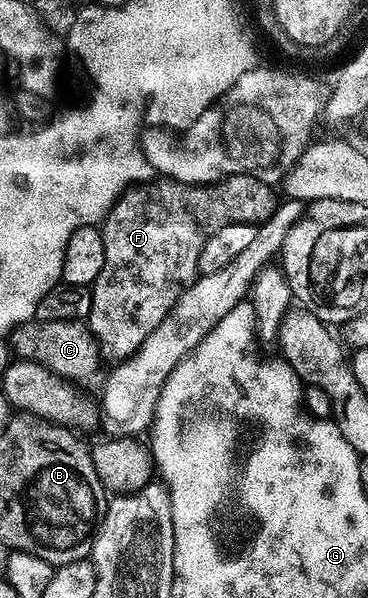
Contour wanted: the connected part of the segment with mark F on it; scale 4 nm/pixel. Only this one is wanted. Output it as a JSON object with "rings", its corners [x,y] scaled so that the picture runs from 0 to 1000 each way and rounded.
{"rings":[[[630,293],[601,299],[595,306],[484,306],[476,303],[405,304],[399,309],[353,313],[283,361],[272,380],[277,411],[288,416],[288,436],[277,457],[250,472],[245,523],[236,530],[242,554],[269,580],[274,602],[313,610],[329,600],[351,600],[378,584],[386,570],[440,543],[440,537],[465,528],[478,507],[503,485],[543,460],[538,430],[549,410],[628,373],[709,375],[750,353],[755,331],[731,308],[701,303],[677,293]]]}

